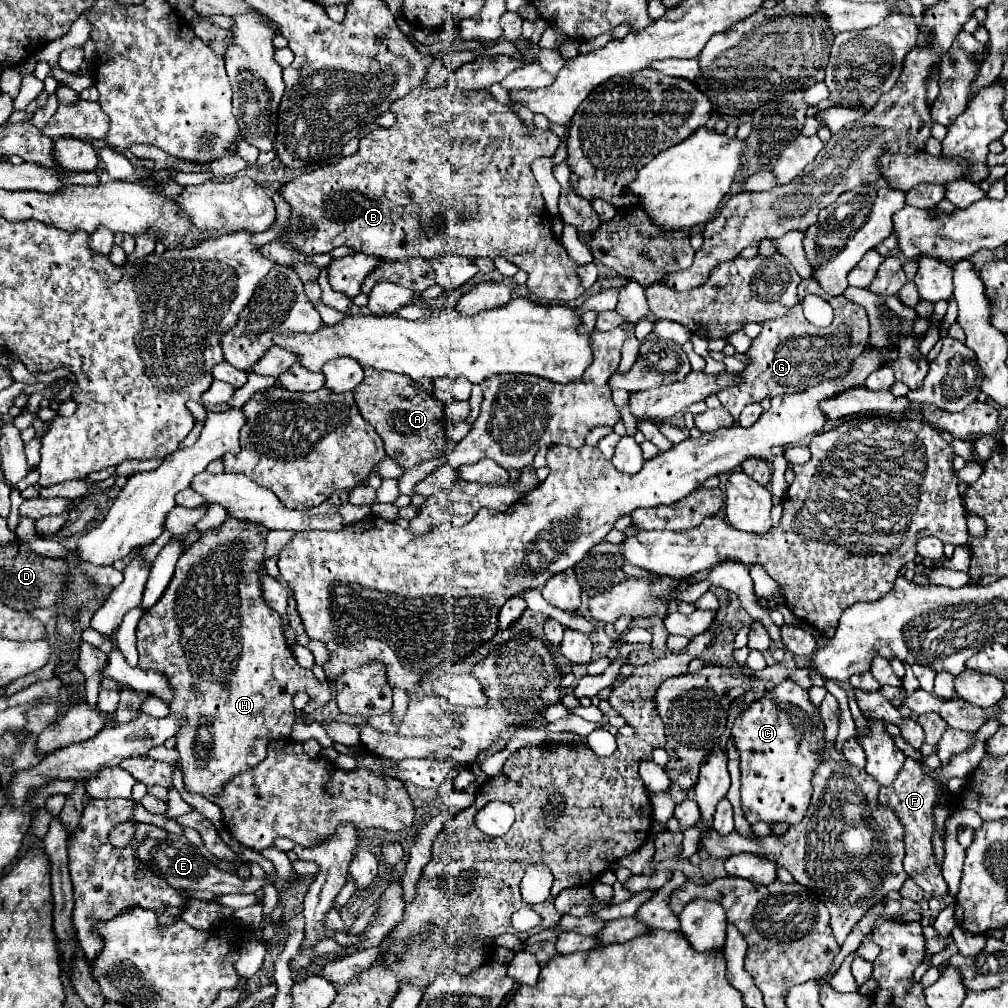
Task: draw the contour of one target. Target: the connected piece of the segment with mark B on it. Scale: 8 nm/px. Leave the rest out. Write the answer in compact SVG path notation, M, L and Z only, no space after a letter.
M417 85L411 89L411 93L407 93L405 97L397 99L391 107L391 111L397 115L397 123L389 129L379 127L377 131L365 135L359 141L359 151L351 157L343 157L339 163L335 165L327 165L321 167L313 173L305 173L295 177L293 181L285 183L281 193L285 197L285 201L291 205L291 213L293 217L289 219L289 227L285 231L291 231L289 235L289 243L295 249L301 249L305 253L329 253L335 247L347 245L357 253L365 253L377 259L389 259L389 261L407 261L411 257L421 257L421 259L435 259L439 255L459 255L459 257L467 257L467 259L479 259L479 257L487 257L487 259L495 259L495 257L503 257L507 261L511 261L513 265L517 265L519 269L523 269L529 279L527 279L527 287L531 293L535 293L539 299L547 299L547 301L573 301L577 297L581 297L585 293L585 287L581 285L581 279L577 275L577 269L581 267L577 261L573 261L567 251L561 247L559 239L553 235L551 229L551 215L545 207L543 195L539 191L539 185L535 185L535 177L531 173L531 163L537 157L551 157L555 153L555 149L561 143L561 137L557 137L553 131L543 131L539 127L533 125L533 133L529 133L529 127L525 125L525 121L513 113L509 107L503 107L489 91L455 91L449 99L445 99L445 89L427 89L423 85Z

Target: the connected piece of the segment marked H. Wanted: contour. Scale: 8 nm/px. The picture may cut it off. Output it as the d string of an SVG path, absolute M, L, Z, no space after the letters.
M227 517L217 529L209 529L209 531L203 531L201 533L201 537L179 557L179 561L177 561L177 565L175 565L175 575L173 575L173 579L171 579L171 583L169 583L169 587L165 589L165 593L163 593L163 597L157 601L157 605L155 605L155 609L151 609L151 613L147 613L147 617L141 617L141 621L139 621L139 625L137 625L137 651L139 651L139 667L141 669L159 669L163 675L167 675L167 679L171 681L171 689L175 689L175 701L171 701L171 705L169 705L169 709L171 709L171 713L187 713L187 717L191 717L191 725L187 725L187 729L183 729L183 733L179 733L179 737L177 737L177 751L179 751L179 763L181 763L181 771L183 771L183 783L185 783L185 789L189 791L189 793L197 793L197 795L219 795L221 791L223 791L223 787L225 787L225 783L229 783L235 775L239 775L243 769L247 769L247 767L255 767L259 761L263 761L265 759L265 753L267 753L267 745L269 745L269 741L273 739L285 739L285 737L289 737L291 735L291 725L293 725L293 721L295 721L295 709L293 709L293 695L295 695L298 691L304 691L308 693L310 699L316 700L320 706L325 706L329 703L329 699L331 699L331 687L329 687L329 683L327 681L317 681L315 677L313 677L313 673L311 671L307 671L307 669L303 669L297 661L295 661L295 657L293 657L293 653L291 653L291 649L289 649L289 645L287 645L287 641L285 641L285 637L283 637L283 631L279 629L279 613L275 613L267 603L265 603L265 599L263 599L263 591L261 591L261 563L263 563L263 559L265 559L265 535L267 535L269 531L263 527L263 525L259 525L259 523L247 523L247 521L239 521L239 519L235 519L235 517Z

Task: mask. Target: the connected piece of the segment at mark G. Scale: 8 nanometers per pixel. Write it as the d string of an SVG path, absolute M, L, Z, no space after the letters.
M803 279L799 283L799 301L803 301L805 295L809 294L825 297L835 309L835 321L833 321L831 333L825 333L825 335L815 333L813 325L803 317L801 303L789 309L785 317L763 323L763 331L759 333L757 339L753 339L749 351L743 353L745 357L749 357L749 361L741 371L741 381L735 385L723 387L717 393L721 405L727 407L727 411L733 417L739 417L745 405L759 403L765 397L799 393L811 385L819 385L819 381L835 379L847 373L847 369L851 367L851 361L865 351L867 339L869 339L867 313L859 305L843 299L841 295L831 297L826 294L815 279Z

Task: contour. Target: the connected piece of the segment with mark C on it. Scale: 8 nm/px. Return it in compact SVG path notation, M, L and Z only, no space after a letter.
M793 679L781 681L739 713L733 723L733 739L741 753L741 807L745 819L751 825L759 821L797 825L805 817L805 811L809 807L813 793L811 779L825 753L825 725L821 721L819 707L811 703L809 691L797 685Z

